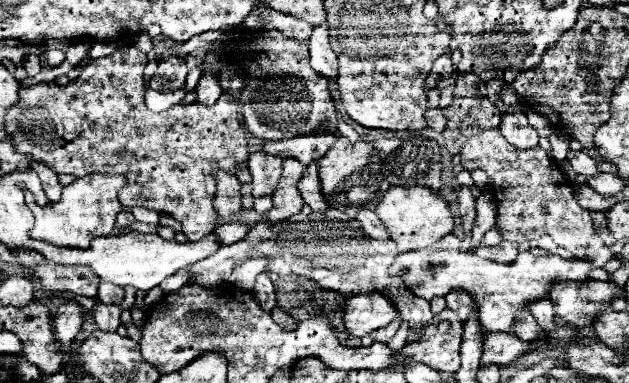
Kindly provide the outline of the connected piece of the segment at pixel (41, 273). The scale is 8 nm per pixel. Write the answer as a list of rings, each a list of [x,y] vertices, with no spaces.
[[[44,262],[34,270],[34,274],[42,280],[42,286],[48,290],[68,290],[76,296],[96,298],[98,284],[96,274],[86,266],[62,266],[54,262]]]

